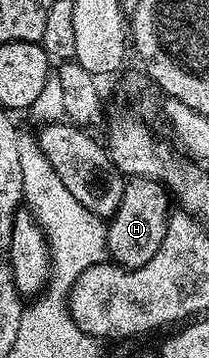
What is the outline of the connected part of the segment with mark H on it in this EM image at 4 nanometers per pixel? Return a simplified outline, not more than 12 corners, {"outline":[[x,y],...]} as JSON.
{"outline":[[131,177],[106,228],[108,254],[135,270],[156,256],[167,187]]}

